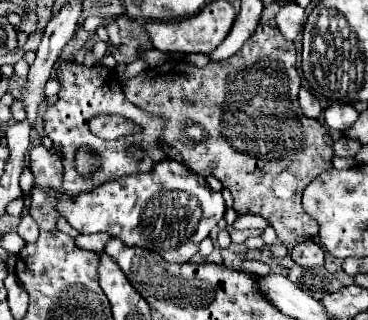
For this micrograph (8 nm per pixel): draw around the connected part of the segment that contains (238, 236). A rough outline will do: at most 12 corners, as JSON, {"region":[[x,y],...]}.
{"region":[[262,229],[231,231],[230,238],[235,244],[244,243],[249,237],[262,235]]}

